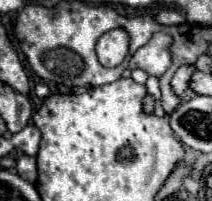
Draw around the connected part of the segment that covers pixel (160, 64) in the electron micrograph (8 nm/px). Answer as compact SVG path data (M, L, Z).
M157 32L149 44L145 44L143 48L139 48L133 58L131 58L131 70L135 68L141 68L145 70L147 74L153 74L153 76L161 76L167 66L169 66L169 40L165 38L163 32Z

